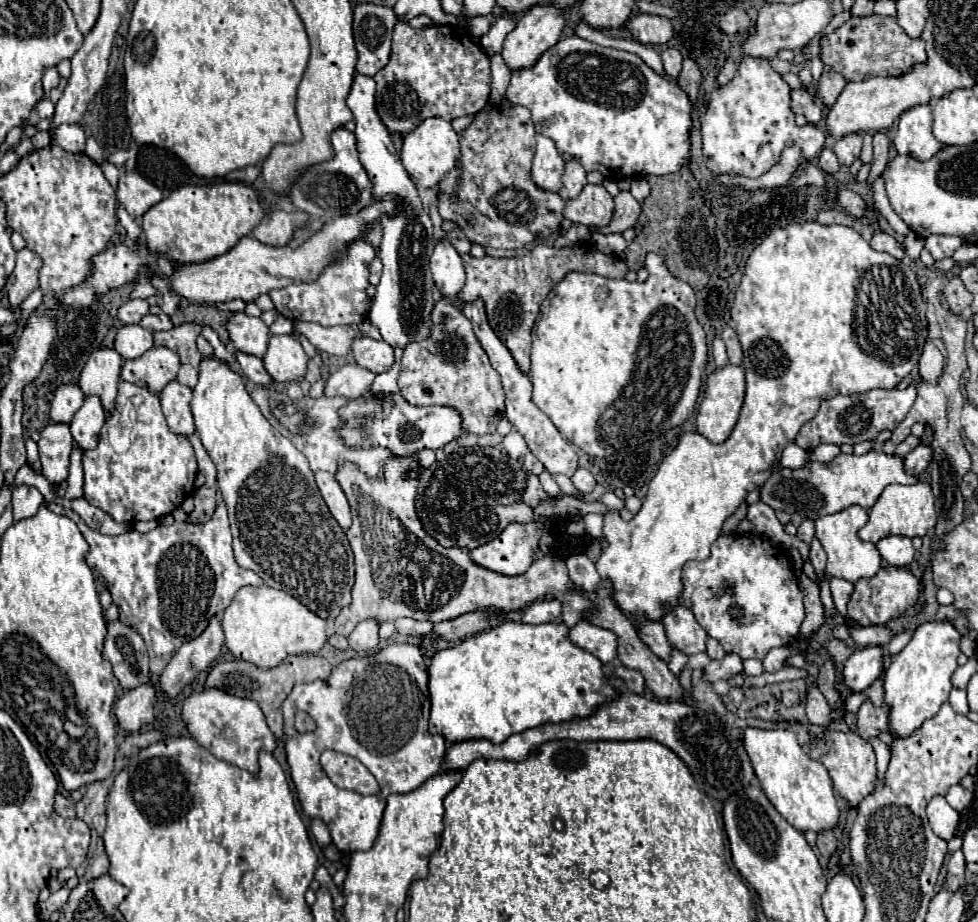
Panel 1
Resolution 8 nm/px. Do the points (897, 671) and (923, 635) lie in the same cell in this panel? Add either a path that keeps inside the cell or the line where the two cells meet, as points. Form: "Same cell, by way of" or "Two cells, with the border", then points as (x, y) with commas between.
Same cell, by way of (896, 670)

